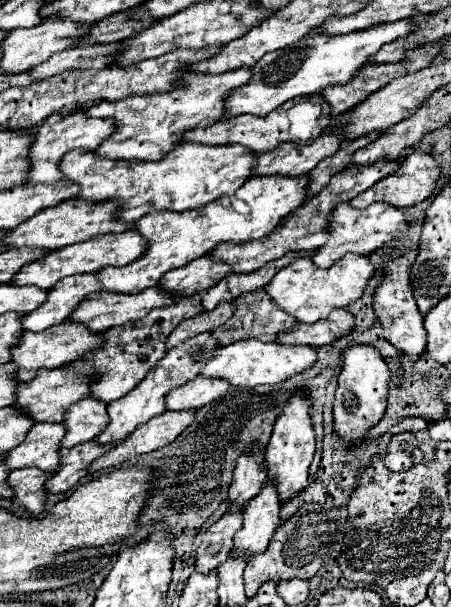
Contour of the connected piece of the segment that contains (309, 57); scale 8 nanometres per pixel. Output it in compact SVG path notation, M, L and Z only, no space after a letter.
M397 20L389 24L377 24L367 30L351 34L317 34L317 32L307 34L303 40L289 44L287 48L265 54L253 66L251 82L237 88L227 98L227 116L229 118L237 114L265 116L287 100L317 94L329 86L347 84L353 76L357 76L357 72L363 66L369 64L369 58L373 58L381 46L399 38L407 38L415 30L417 26L411 20Z

